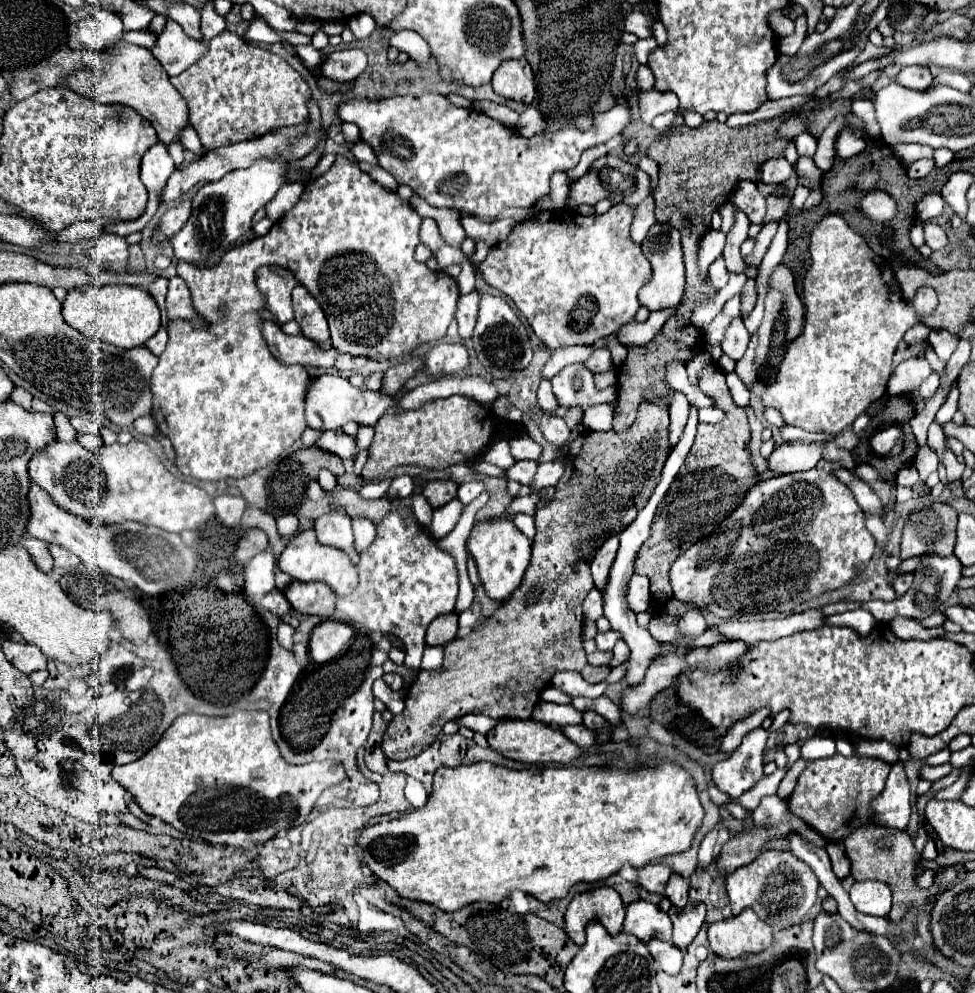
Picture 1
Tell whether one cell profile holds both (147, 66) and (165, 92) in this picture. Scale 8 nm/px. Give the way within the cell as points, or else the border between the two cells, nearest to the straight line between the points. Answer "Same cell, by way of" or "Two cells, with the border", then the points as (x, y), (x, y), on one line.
Same cell, by way of (156, 79)

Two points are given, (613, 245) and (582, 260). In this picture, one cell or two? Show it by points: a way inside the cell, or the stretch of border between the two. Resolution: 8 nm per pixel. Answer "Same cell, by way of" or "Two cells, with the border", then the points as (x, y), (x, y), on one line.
Same cell, by way of (598, 252)

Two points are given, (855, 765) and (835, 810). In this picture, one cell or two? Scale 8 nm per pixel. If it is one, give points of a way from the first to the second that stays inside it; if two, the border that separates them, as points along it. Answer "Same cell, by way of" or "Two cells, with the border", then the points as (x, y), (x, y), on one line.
Same cell, by way of (841, 785)

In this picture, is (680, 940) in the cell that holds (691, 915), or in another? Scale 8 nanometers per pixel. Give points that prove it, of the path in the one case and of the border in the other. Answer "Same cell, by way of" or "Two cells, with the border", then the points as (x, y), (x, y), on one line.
Same cell, by way of (688, 929)

